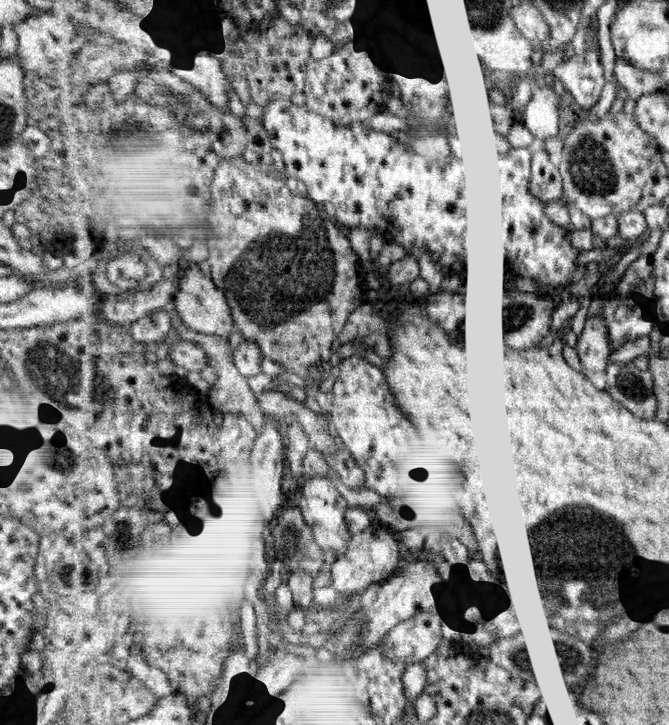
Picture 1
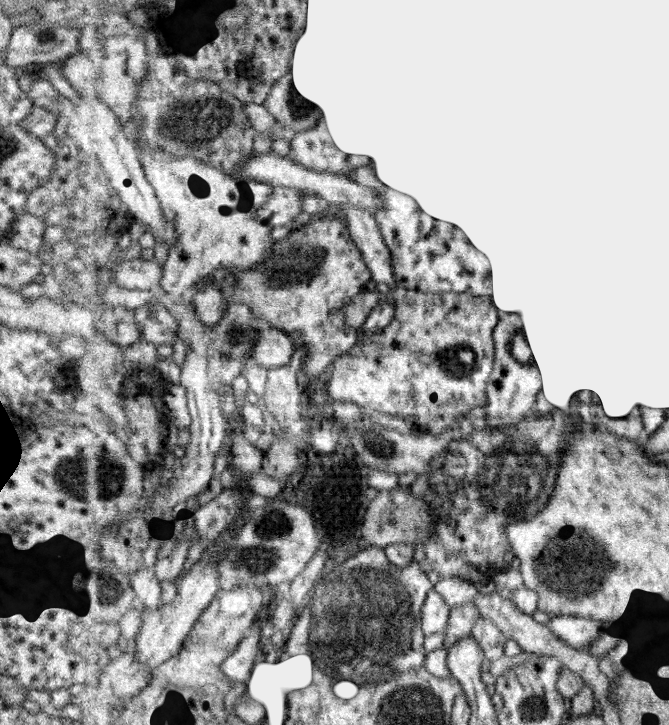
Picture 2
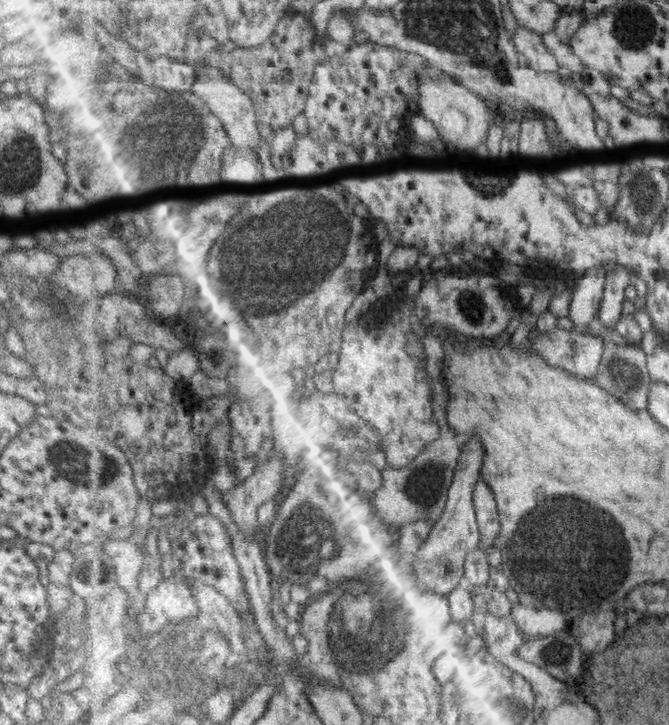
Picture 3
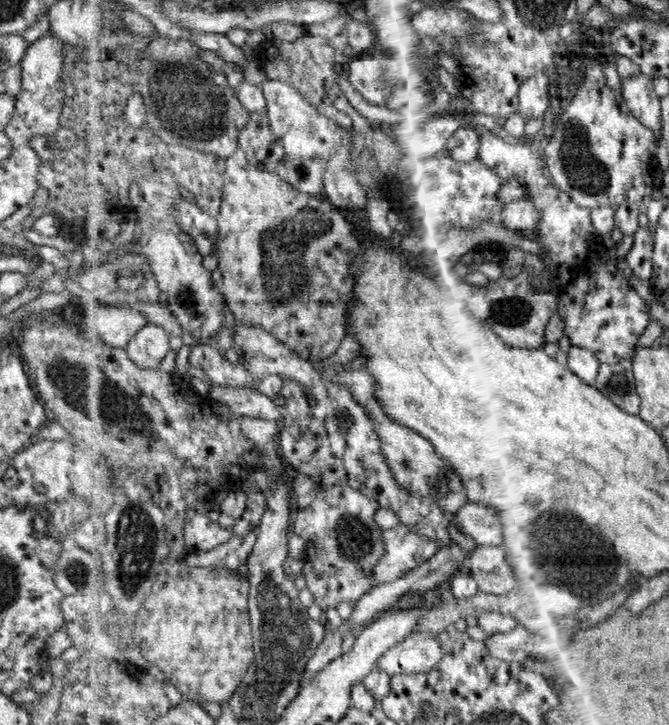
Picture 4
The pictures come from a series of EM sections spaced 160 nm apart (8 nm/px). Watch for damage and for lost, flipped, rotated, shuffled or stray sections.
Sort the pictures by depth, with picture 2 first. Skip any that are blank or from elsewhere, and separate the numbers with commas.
2, 3, 1, 4

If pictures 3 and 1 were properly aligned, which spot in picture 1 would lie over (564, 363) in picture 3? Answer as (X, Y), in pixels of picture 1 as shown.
(577, 378)

